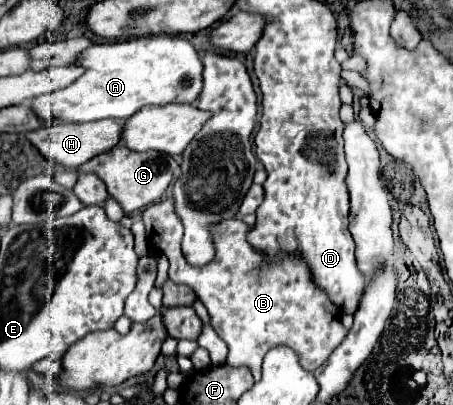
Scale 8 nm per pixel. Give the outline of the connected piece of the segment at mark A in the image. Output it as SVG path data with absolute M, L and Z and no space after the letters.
M144 36L144 38L130 38L122 42L106 42L94 44L86 48L72 66L82 66L84 72L78 76L70 86L62 90L54 90L50 94L38 96L30 108L38 118L48 124L72 124L72 122L92 122L92 120L128 120L136 114L142 106L148 104L170 104L170 102L188 102L194 104L202 90L202 62L194 46L176 36Z

